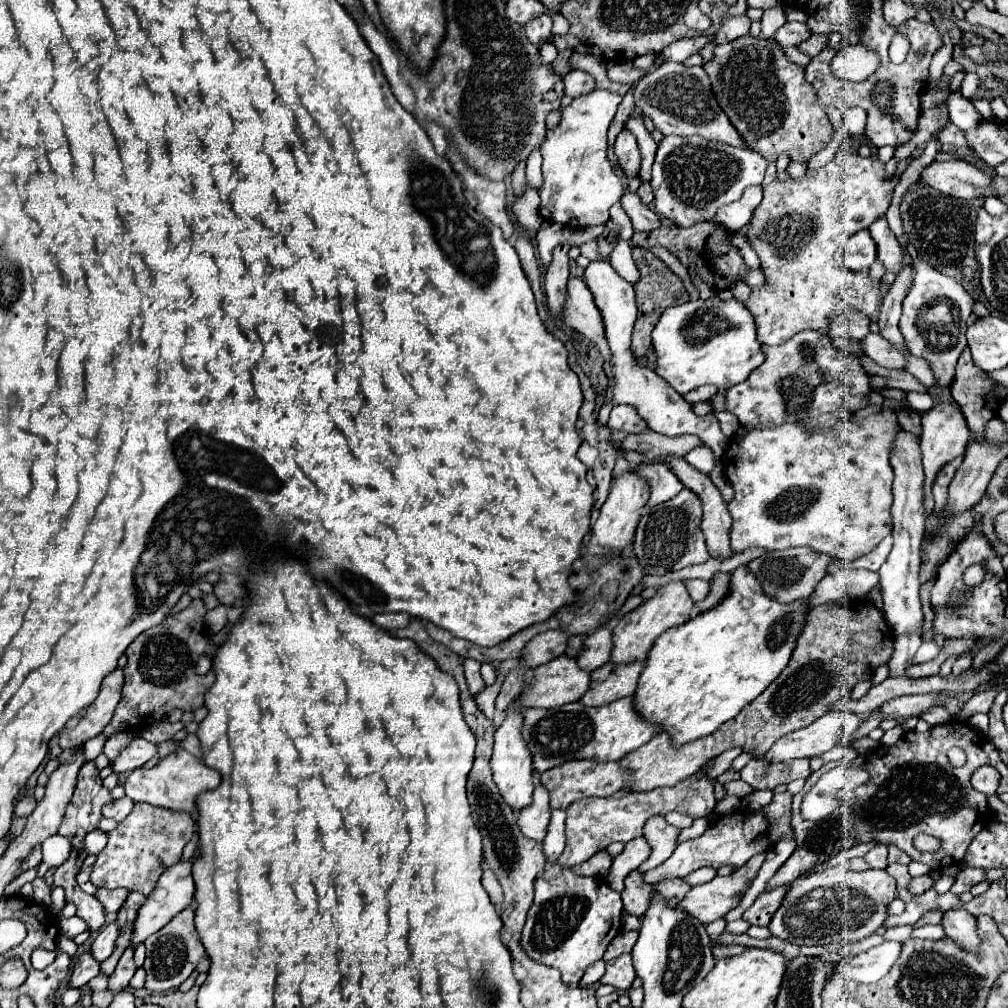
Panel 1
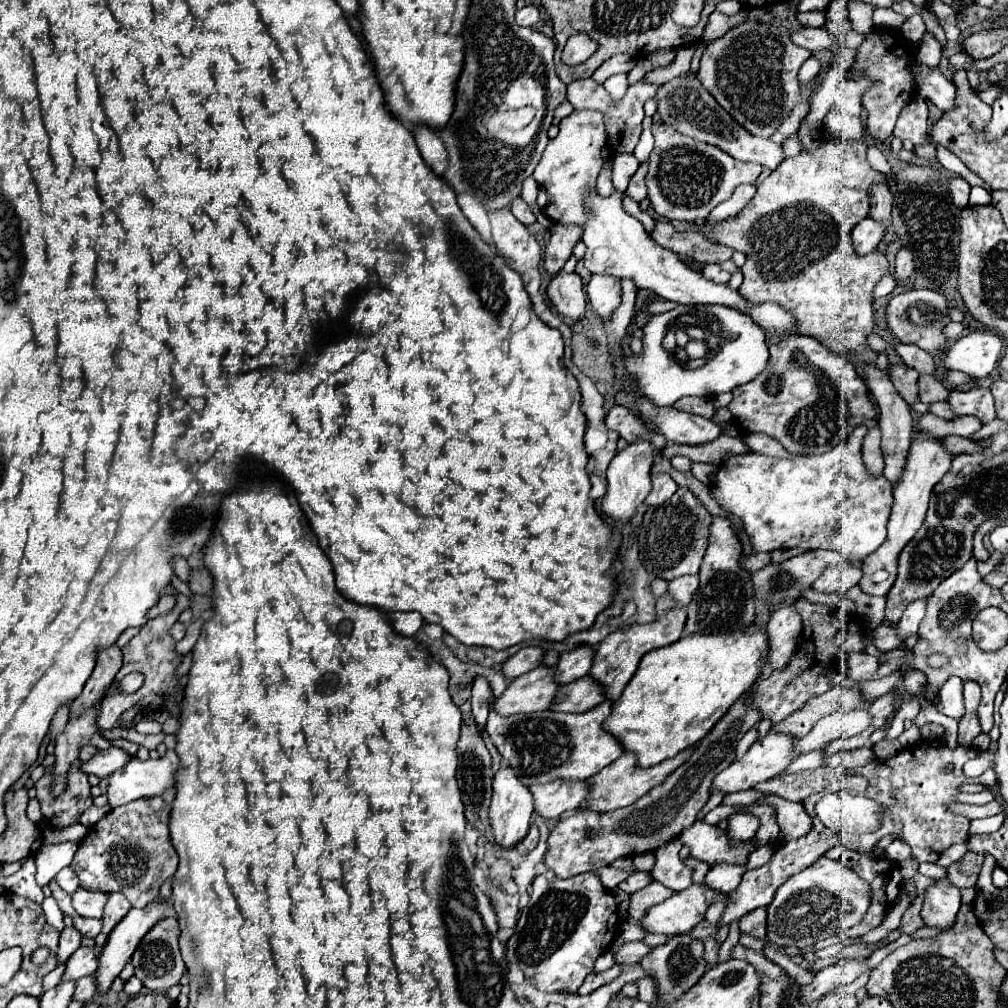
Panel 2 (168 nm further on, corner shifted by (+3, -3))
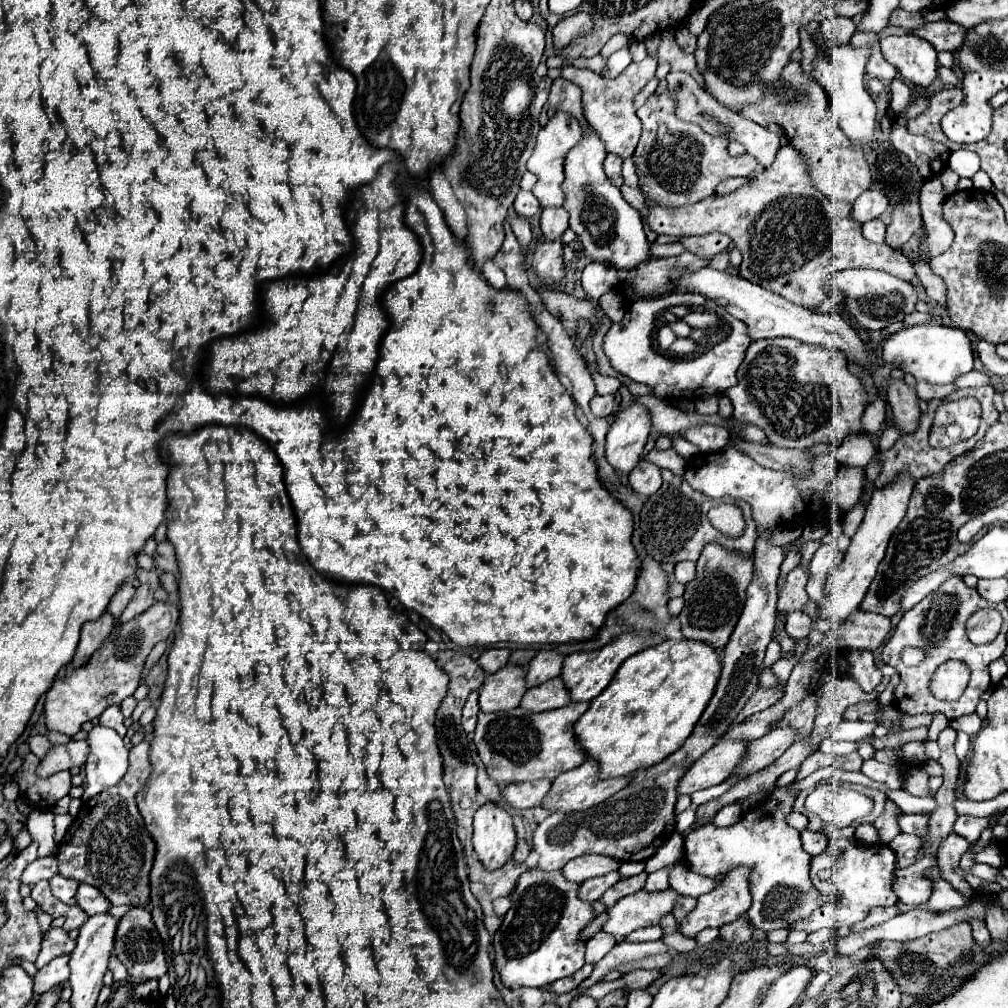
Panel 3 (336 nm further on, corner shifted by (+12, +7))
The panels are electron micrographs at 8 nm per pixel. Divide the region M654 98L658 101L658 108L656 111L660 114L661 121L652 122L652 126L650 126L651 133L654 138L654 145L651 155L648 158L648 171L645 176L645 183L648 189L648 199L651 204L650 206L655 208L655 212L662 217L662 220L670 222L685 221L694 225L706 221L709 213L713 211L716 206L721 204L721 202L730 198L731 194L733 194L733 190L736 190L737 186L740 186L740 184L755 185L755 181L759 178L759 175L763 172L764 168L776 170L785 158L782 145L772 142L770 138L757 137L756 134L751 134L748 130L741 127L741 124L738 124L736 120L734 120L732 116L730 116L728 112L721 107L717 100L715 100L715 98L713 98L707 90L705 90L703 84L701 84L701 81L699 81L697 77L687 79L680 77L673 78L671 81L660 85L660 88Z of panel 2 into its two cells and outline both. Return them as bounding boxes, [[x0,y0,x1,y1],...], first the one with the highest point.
[[654,77,785,170],[645,122,764,224]]

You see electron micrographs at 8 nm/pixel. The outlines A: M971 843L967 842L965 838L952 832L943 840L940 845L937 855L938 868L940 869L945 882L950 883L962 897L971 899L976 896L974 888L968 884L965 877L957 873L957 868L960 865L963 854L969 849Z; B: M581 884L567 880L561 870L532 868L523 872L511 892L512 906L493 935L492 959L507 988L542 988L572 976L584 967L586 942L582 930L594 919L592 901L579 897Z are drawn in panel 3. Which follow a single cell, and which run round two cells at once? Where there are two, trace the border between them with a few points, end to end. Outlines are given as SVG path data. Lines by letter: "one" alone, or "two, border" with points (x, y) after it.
A: one
B: one

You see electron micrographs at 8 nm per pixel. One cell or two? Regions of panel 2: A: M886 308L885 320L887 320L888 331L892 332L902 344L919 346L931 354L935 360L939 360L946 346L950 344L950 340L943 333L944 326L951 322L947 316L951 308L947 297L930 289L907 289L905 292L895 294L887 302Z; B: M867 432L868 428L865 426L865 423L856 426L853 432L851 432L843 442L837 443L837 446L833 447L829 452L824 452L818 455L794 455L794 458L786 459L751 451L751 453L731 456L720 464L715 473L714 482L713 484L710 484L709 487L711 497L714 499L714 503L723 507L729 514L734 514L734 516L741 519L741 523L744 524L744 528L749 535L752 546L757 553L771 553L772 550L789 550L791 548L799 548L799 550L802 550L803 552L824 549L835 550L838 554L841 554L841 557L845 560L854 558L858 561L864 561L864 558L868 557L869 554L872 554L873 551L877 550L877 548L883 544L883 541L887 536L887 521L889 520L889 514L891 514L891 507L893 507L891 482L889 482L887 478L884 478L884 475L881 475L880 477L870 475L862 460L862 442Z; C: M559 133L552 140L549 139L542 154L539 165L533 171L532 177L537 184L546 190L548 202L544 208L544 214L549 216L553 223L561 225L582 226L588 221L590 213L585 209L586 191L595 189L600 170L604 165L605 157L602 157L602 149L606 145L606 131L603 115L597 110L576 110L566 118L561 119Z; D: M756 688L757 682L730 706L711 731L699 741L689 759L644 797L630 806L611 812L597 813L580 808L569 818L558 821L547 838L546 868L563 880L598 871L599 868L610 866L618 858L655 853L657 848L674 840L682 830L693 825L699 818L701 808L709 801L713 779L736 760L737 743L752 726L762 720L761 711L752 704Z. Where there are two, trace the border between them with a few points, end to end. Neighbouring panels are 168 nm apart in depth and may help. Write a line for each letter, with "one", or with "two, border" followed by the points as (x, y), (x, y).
A: one
B: one
C: one
D: one

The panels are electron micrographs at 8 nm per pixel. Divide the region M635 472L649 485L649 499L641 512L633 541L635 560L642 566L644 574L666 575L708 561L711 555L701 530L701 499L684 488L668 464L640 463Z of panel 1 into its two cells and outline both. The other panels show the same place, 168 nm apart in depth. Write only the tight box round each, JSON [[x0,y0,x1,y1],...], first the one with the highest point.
[[635,463,685,508],[633,488,711,575]]

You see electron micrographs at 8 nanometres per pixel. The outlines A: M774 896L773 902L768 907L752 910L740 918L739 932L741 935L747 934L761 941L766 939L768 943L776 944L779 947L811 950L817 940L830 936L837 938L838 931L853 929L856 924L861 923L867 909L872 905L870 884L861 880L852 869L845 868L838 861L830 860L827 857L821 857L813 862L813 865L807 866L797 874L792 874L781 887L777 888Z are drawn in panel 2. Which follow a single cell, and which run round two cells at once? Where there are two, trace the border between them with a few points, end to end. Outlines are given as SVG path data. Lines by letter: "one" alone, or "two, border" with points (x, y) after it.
A: two, border (766, 907), (765, 923), (766, 938)

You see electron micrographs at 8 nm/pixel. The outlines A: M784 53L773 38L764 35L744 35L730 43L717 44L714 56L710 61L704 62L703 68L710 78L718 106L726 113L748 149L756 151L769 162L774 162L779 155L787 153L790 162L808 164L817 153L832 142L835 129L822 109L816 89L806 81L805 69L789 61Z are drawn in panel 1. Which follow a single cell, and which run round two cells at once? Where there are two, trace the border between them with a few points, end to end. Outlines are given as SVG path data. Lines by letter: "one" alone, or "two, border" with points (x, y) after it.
A: one

